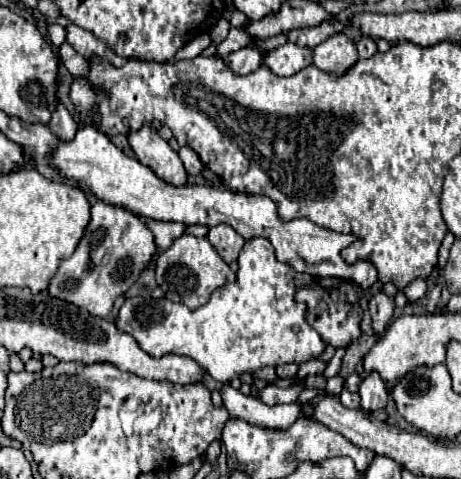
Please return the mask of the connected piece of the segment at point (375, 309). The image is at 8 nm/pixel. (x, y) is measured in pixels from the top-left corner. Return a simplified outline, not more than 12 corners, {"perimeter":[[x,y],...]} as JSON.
{"perimeter":[[385,290],[369,298],[371,326],[375,334],[385,332],[395,302]]}

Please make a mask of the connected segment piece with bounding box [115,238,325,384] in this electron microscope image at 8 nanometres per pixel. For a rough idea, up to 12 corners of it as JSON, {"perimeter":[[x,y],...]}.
{"perimeter":[[247,240],[207,304],[127,298],[115,326],[229,384],[317,358],[295,286],[311,276]]}

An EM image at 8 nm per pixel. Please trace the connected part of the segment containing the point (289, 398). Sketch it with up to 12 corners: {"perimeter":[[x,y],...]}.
{"perimeter":[[305,382],[289,388],[269,384],[257,392],[267,406],[291,404],[305,390]]}

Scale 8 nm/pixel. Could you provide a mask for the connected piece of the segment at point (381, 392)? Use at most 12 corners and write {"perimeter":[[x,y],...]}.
{"perimeter":[[375,372],[359,386],[363,412],[385,410],[385,382]]}

